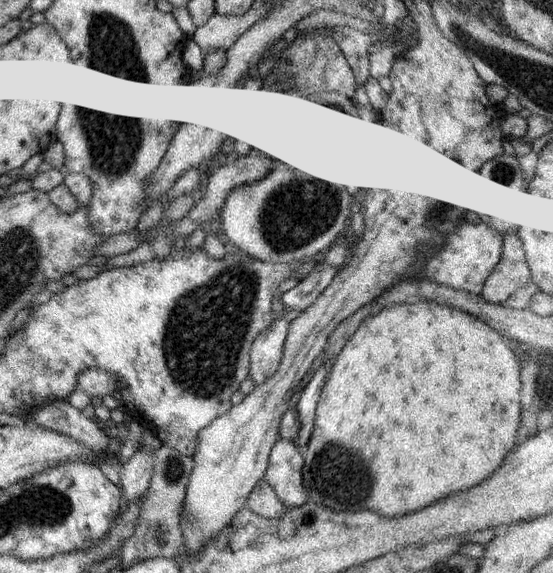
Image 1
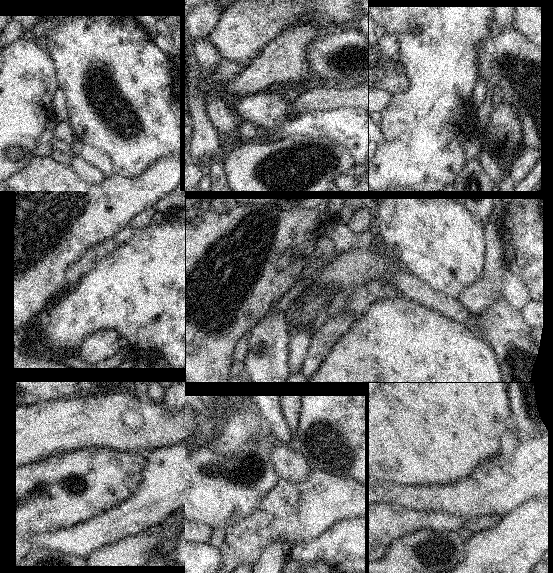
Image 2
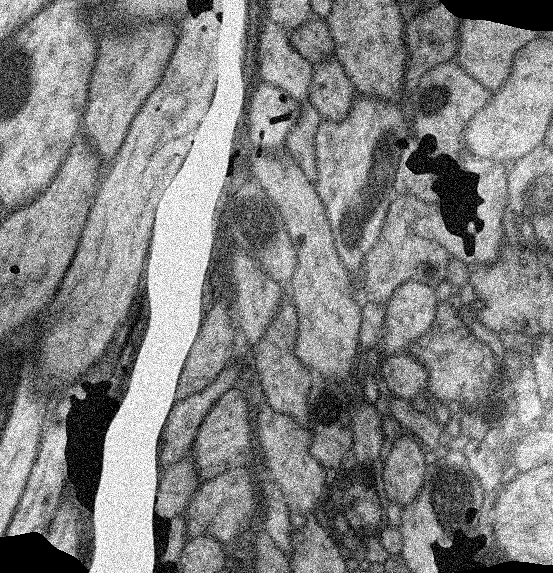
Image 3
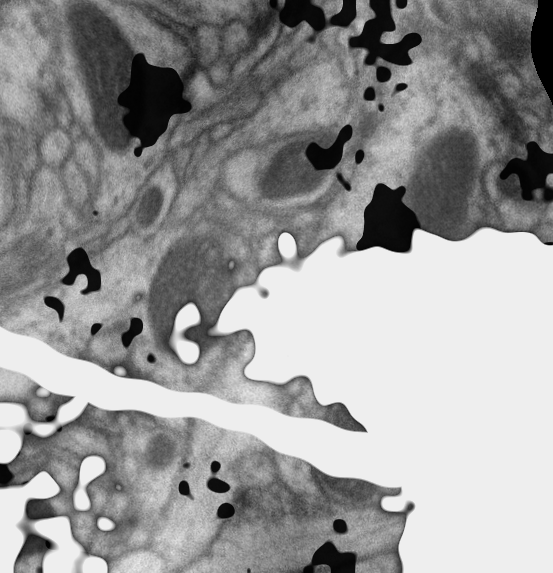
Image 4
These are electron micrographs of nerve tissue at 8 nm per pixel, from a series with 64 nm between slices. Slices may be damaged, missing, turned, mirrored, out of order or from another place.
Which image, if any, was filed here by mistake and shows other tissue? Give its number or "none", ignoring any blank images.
3

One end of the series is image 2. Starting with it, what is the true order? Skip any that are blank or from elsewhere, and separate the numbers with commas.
2, 1, 4

